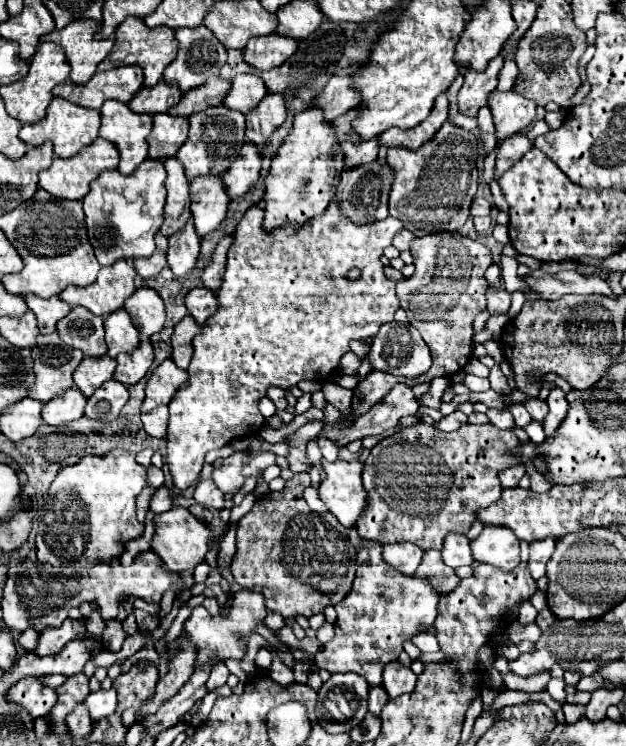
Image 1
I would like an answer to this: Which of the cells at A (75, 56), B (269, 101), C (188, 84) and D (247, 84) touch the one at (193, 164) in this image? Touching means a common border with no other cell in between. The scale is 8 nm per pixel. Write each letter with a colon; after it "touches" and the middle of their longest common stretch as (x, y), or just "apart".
A: apart
B: touches (245, 127)
C: apart
D: touches (233, 110)

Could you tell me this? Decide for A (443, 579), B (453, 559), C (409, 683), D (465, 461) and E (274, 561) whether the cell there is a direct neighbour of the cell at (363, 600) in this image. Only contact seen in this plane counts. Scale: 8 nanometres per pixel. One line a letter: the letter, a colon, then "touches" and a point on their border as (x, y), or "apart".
A: touches (430, 581)
B: apart
C: touches (384, 668)
D: touches (373, 540)
E: touches (352, 580)

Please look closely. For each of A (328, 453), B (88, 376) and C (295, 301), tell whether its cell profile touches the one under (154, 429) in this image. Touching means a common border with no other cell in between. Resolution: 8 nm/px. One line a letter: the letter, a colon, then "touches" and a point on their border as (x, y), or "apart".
A: apart
B: apart
C: touches (167, 423)

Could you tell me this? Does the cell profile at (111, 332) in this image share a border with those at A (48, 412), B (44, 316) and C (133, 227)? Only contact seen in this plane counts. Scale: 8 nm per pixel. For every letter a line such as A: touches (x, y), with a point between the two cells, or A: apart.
A: apart
B: apart
C: apart

